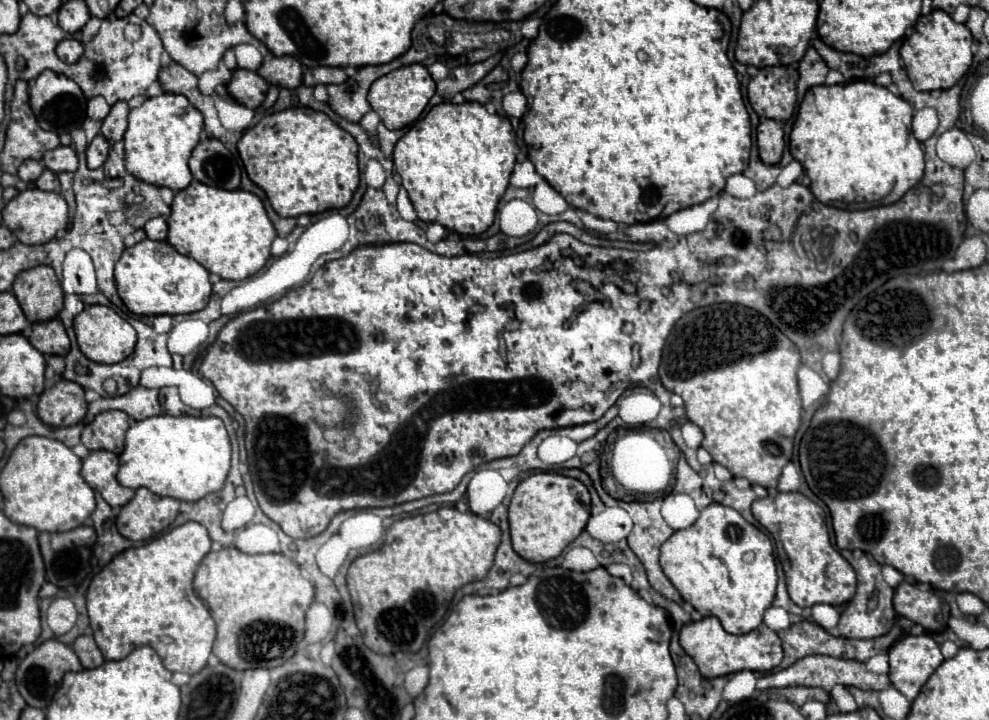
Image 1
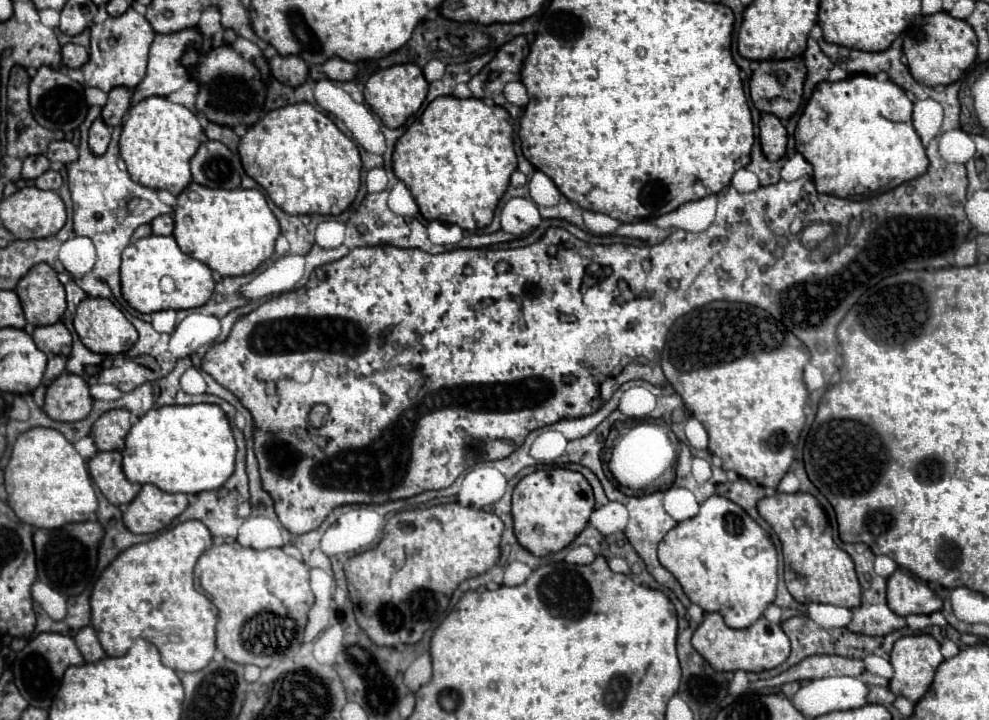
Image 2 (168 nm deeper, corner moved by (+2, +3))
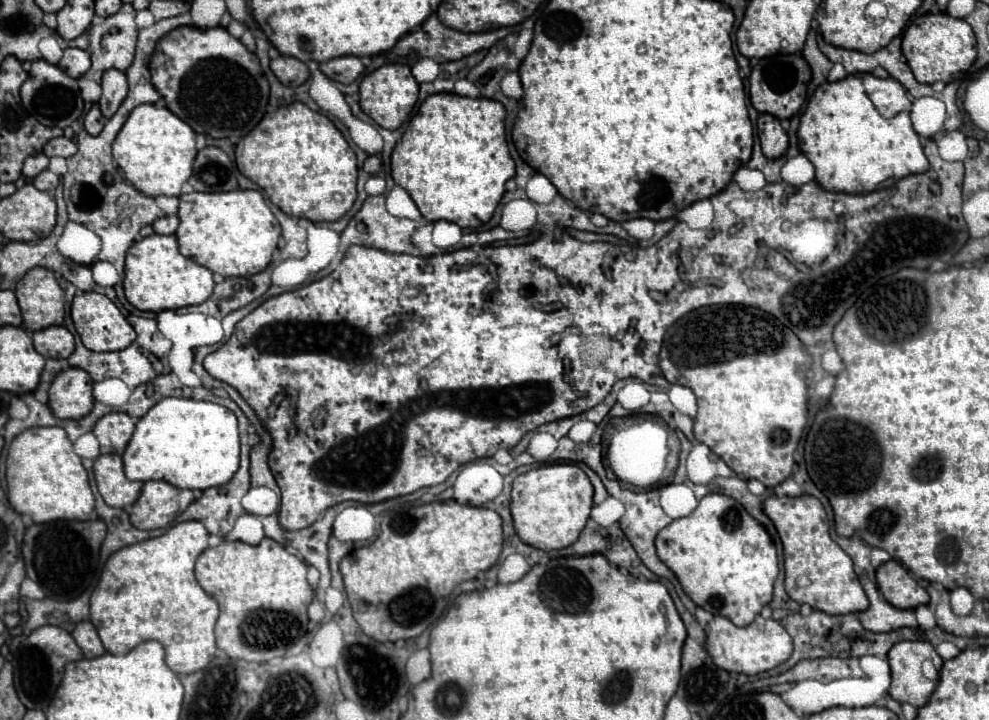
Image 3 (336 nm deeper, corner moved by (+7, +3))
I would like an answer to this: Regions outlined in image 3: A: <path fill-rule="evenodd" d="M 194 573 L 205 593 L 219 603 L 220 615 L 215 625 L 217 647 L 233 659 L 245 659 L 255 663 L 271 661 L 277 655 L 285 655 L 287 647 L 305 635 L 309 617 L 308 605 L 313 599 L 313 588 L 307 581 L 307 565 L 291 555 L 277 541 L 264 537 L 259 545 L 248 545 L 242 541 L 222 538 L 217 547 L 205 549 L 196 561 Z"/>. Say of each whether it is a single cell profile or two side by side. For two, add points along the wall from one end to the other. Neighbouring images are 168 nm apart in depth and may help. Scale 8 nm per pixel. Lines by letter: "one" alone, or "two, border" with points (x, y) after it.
A: one

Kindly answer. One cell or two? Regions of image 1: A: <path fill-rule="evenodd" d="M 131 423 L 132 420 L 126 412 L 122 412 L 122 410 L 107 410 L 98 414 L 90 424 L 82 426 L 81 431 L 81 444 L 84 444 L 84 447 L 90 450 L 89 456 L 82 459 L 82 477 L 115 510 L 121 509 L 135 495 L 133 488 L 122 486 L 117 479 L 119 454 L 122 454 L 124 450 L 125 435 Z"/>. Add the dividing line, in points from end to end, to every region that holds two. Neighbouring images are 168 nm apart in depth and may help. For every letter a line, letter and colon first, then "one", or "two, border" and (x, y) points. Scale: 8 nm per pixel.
A: two, border (90, 451), (108, 449), (118, 455)

